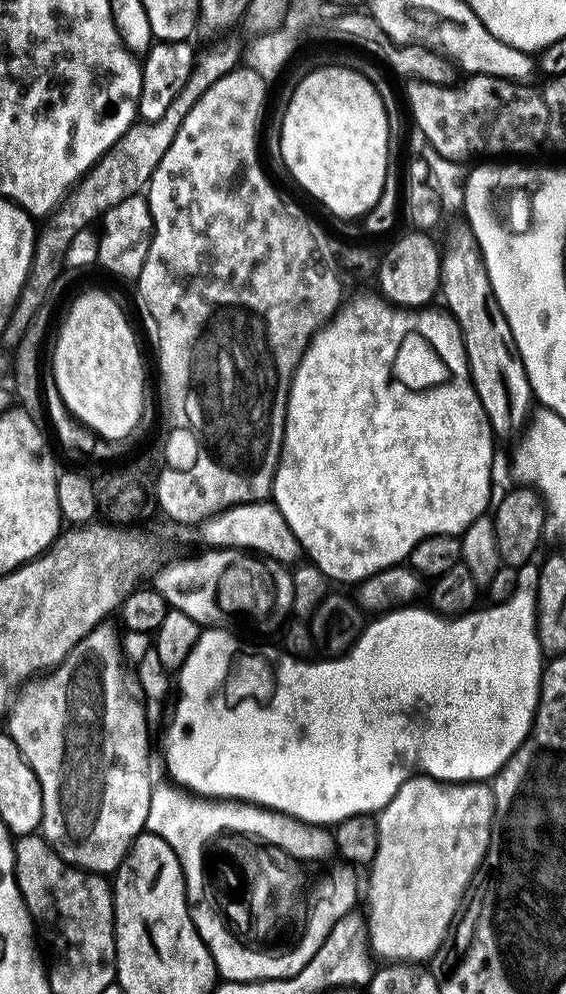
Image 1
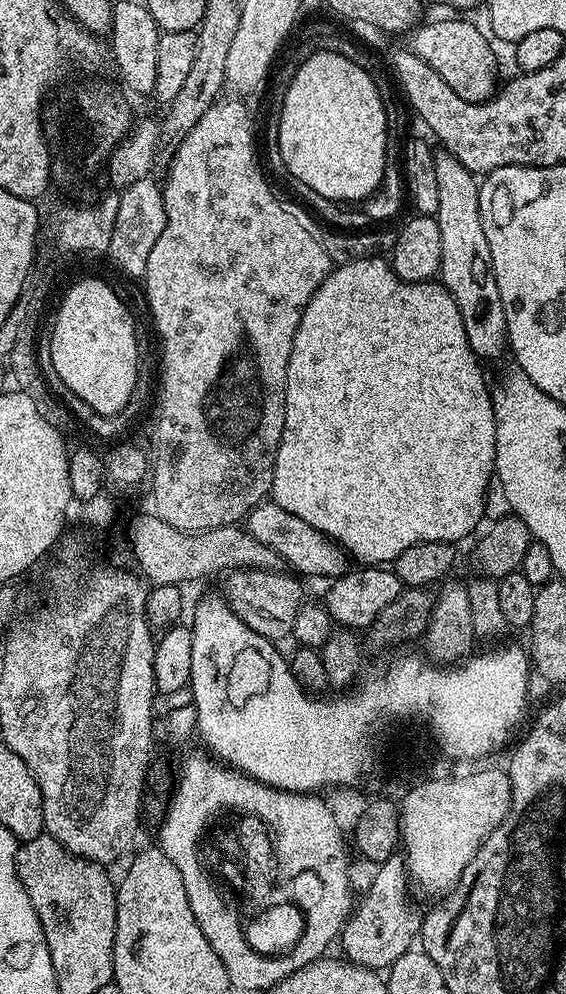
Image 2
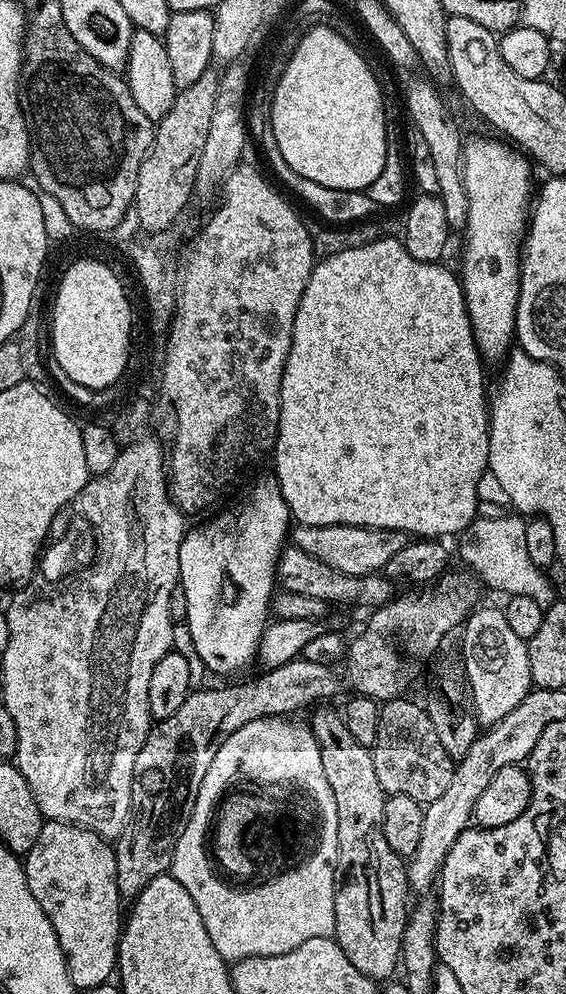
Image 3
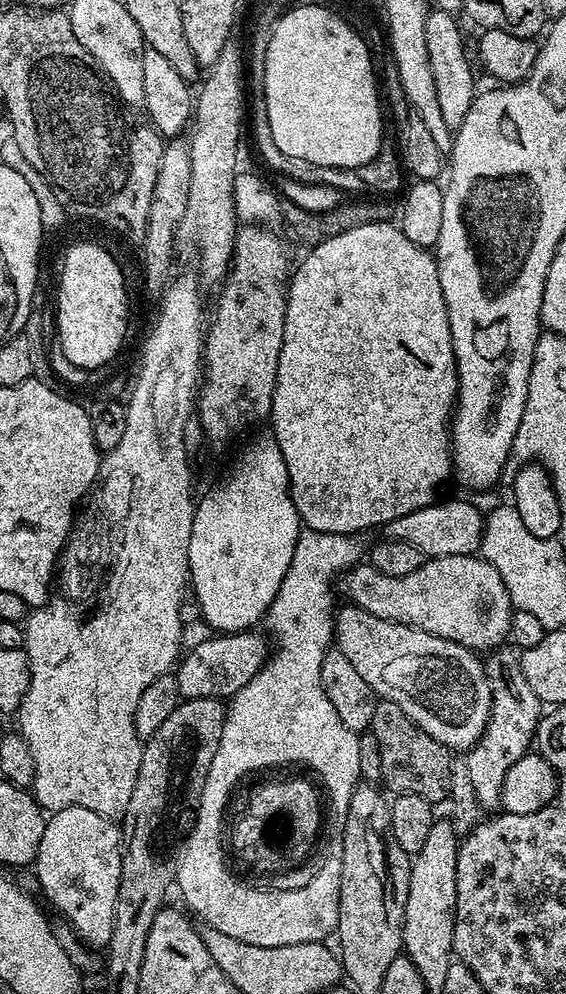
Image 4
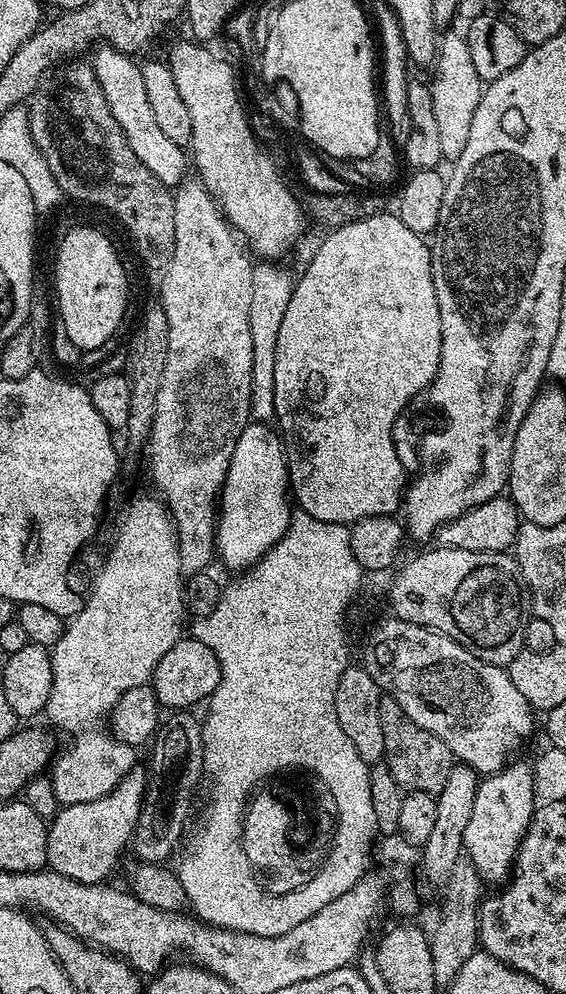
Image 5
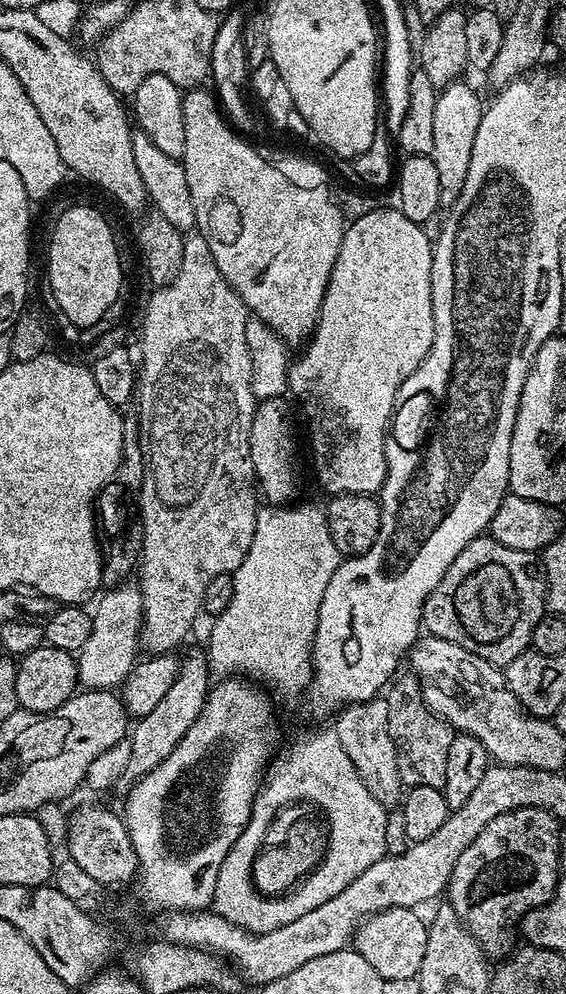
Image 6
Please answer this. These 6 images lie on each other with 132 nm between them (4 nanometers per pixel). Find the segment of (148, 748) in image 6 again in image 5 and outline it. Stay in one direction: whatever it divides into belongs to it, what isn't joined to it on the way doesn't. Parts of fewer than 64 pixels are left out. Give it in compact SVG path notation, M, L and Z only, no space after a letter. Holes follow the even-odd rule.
M137 766L130 770L130 774L126 774L126 778L122 778L122 782L110 794L94 798L94 802L78 802L61 807L48 824L47 867L58 874L66 874L66 878L74 878L74 882L105 883L120 860L120 851L129 847L140 812L144 808L144 794L148 791L149 783L149 773L143 767Z

